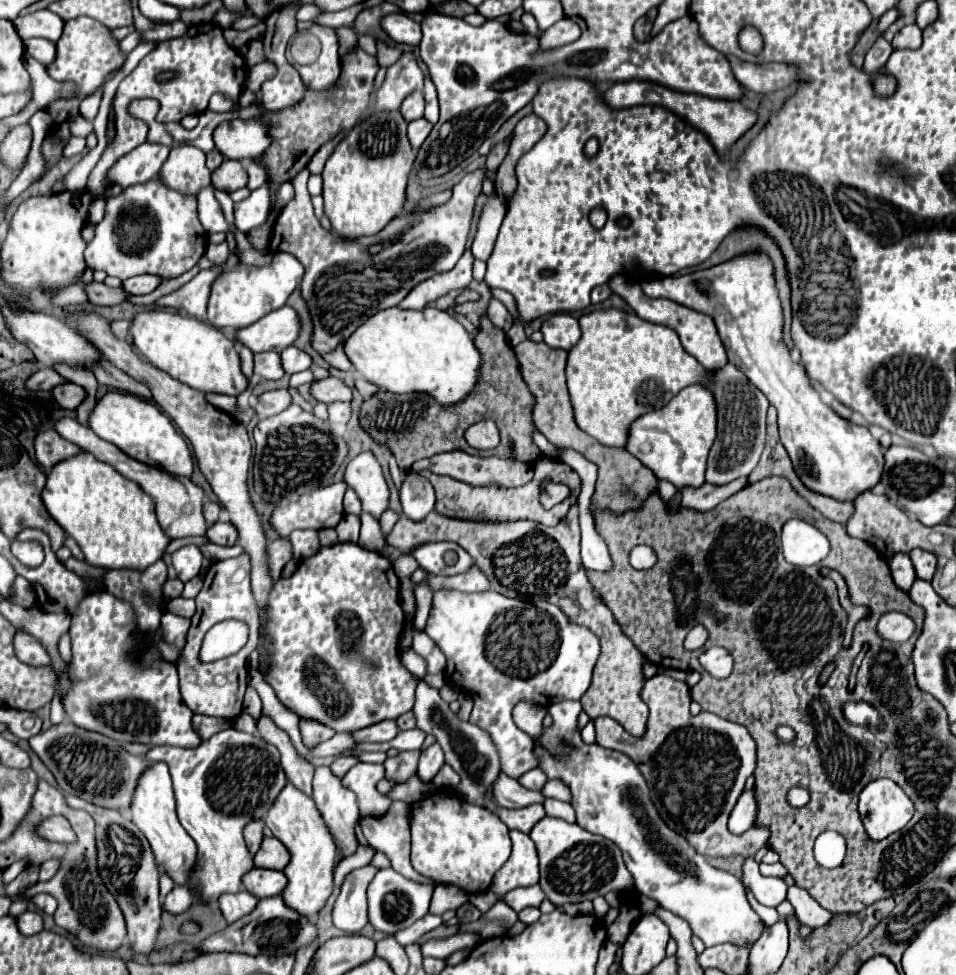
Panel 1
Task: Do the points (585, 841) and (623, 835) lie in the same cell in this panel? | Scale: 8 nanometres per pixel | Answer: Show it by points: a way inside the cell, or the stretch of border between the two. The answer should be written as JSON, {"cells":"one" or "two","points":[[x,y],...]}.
{"cells":"two","points":[[575,823],[578,823],[582,828],[594,834],[600,834],[600,836],[615,842],[620,847],[624,862],[632,874]]}

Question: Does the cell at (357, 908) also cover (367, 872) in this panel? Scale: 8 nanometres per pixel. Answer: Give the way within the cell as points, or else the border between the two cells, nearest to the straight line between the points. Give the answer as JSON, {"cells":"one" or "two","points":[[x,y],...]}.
{"cells":"one","points":[[358,890]]}

